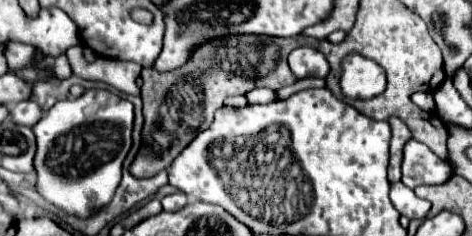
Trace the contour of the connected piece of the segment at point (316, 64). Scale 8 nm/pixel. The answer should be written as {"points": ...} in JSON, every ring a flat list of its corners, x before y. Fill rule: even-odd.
{"points":[[299,47,289,55,289,67,297,79,303,77,325,77,329,73,329,63,321,51,311,47]]}

